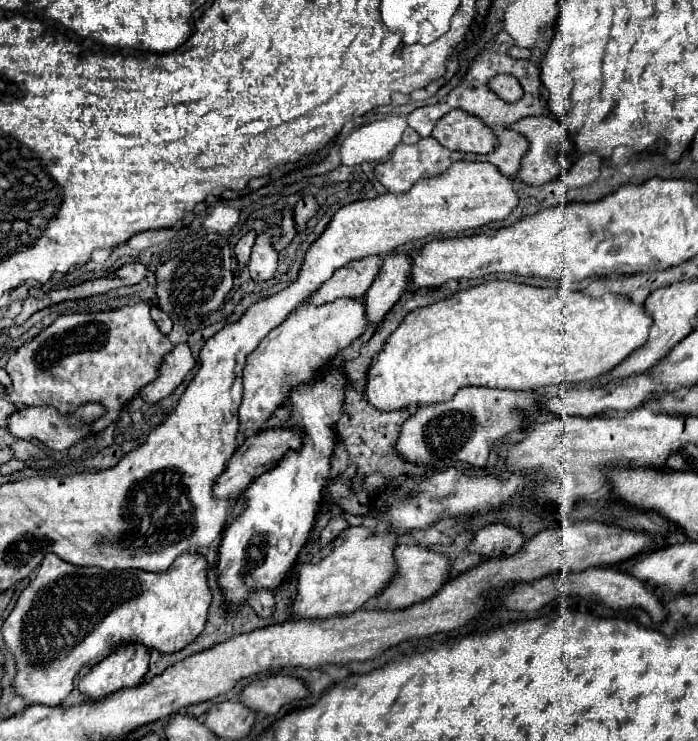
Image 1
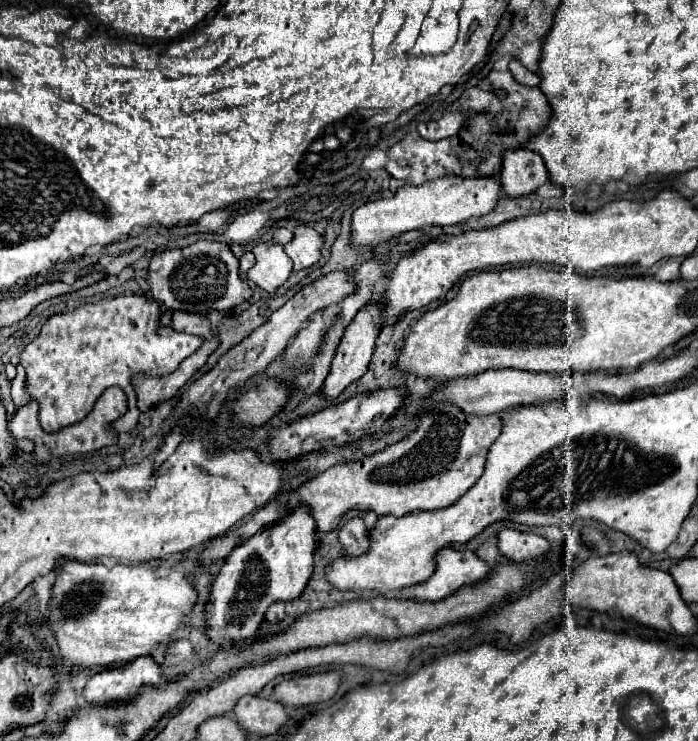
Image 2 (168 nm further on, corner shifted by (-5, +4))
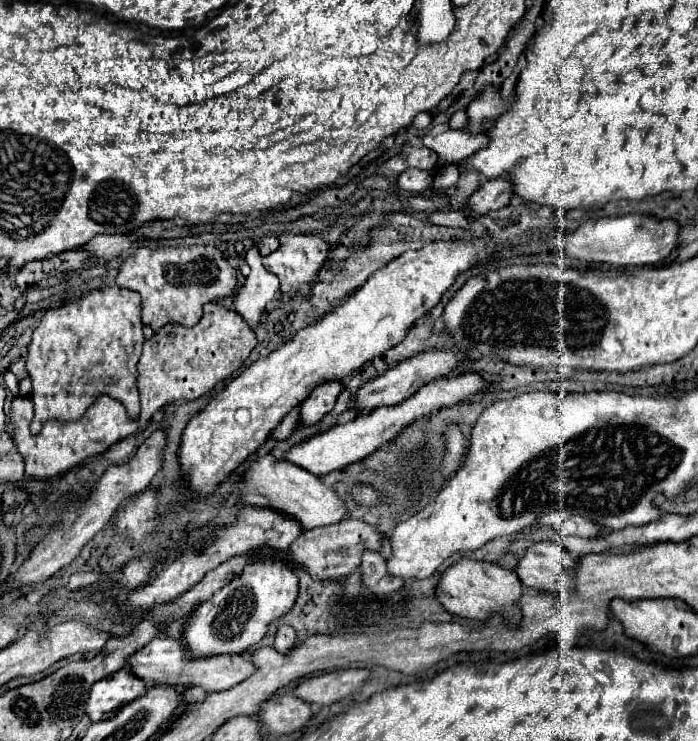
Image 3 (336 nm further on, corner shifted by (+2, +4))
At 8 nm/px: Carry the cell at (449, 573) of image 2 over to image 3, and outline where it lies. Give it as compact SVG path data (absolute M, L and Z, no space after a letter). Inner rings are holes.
M460 558L456 564L446 568L436 586L436 600L450 612L472 620L486 620L496 612L506 616L506 622L516 624L520 620L520 610L516 602L522 592L522 582L512 570L506 570L498 564L478 562L470 558Z

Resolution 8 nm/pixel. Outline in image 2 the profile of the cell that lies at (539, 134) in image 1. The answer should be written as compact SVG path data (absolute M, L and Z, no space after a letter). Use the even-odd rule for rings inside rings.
M519 148L505 152L503 174L499 176L499 182L501 182L501 192L507 198L519 198L547 184L549 174L539 154Z

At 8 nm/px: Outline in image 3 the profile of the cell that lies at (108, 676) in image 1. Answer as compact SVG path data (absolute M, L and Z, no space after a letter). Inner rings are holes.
M122 666L118 672L94 682L86 700L86 712L92 722L108 720L124 704L140 698L144 692L146 682L142 682L142 678L134 678L134 674Z

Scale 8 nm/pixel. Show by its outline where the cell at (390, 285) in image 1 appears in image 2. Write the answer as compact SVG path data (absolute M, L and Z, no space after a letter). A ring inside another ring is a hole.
M369 302L365 308L359 310L359 314L355 316L355 320L351 322L351 326L345 330L345 336L337 348L337 354L333 358L333 364L331 364L331 370L323 382L323 388L321 388L321 394L323 398L327 400L335 400L351 382L355 382L357 378L361 378L371 362L371 356L373 356L373 350L375 350L375 340L379 336L379 328L381 328L381 322L379 322L379 312L381 312L381 304L379 302Z

